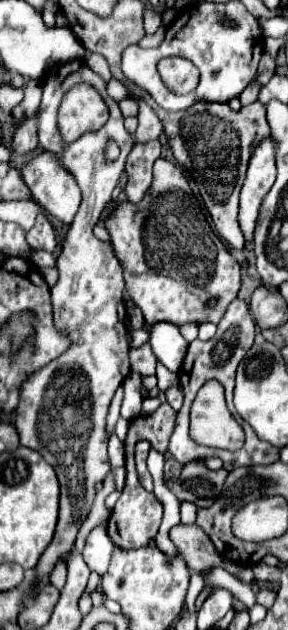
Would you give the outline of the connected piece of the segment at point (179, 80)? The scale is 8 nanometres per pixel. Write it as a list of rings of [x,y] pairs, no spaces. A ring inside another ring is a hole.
[[[163,58],[157,68],[159,68],[159,76],[161,76],[163,84],[175,94],[189,94],[191,90],[195,90],[197,82],[199,82],[199,72],[197,74],[173,72],[171,70],[171,58]]]

